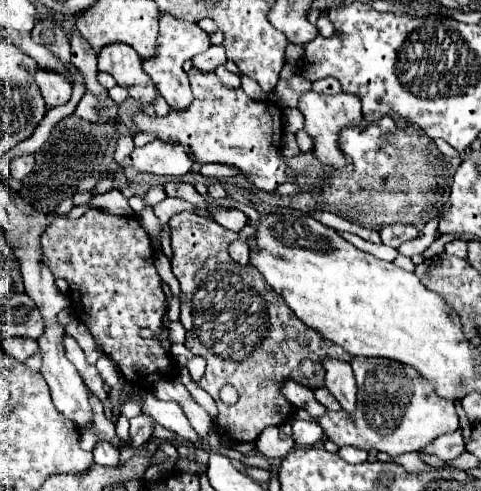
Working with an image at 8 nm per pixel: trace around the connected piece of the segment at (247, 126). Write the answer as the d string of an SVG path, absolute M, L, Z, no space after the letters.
M191 68L189 82L193 102L185 110L169 110L167 116L149 116L141 110L133 114L133 124L139 132L153 132L163 142L181 144L187 148L189 158L197 164L225 164L243 174L255 188L273 192L283 182L295 182L297 174L281 156L281 122L273 116L283 116L281 108L273 102L251 100L241 88L227 90L215 74L201 74Z

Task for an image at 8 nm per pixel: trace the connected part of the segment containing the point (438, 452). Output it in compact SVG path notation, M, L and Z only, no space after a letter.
M461 428L455 430L453 434L443 434L439 438L435 438L433 442L429 442L427 446L423 446L419 450L421 454L433 454L441 460L453 460L459 454L465 452L465 444L463 444L463 436L461 436Z

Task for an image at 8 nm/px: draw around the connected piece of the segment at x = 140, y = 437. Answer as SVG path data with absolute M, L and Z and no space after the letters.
M149 414L131 418L131 446L141 446L149 442L149 438L153 436L153 426L155 426L155 420Z

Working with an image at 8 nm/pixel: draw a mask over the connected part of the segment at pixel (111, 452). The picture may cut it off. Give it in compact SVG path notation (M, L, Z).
M99 442L93 448L93 456L95 456L95 464L99 464L99 466L117 466L119 464L119 450L113 448L109 442Z

